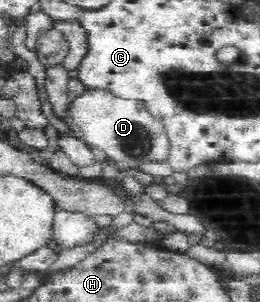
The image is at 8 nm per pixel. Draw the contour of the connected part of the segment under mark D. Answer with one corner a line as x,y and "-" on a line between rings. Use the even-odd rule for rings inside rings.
100,88
87,89
69,102
66,112
87,144
103,150
124,168
167,160
169,142
164,125
148,112
142,101
120,99

